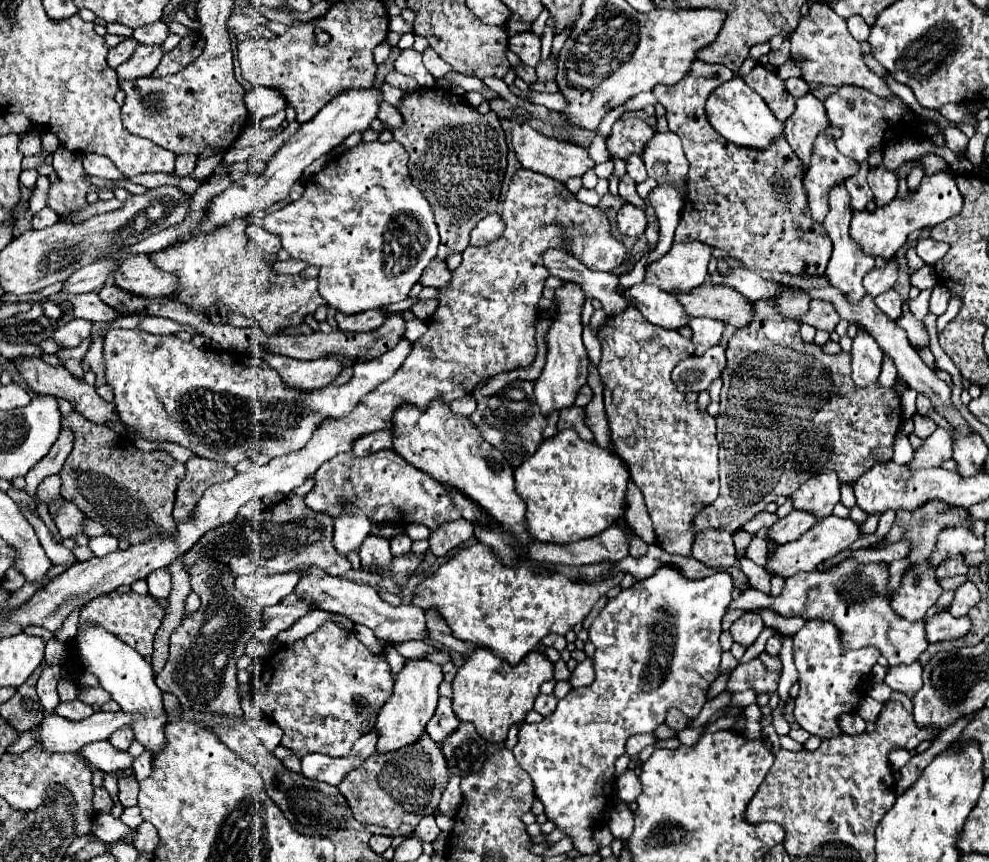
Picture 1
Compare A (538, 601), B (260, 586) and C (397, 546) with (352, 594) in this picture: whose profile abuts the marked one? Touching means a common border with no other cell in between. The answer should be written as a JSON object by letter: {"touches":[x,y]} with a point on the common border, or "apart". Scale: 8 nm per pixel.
{"A":{"touches":[418,607]},"B":{"touches":[297,584]},"C":"apart"}

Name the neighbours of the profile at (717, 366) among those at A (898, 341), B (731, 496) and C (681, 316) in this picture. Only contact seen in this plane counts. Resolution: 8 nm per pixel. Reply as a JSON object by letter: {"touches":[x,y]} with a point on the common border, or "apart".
{"A":"apart","B":{"touches":[725,365]},"C":"apart"}

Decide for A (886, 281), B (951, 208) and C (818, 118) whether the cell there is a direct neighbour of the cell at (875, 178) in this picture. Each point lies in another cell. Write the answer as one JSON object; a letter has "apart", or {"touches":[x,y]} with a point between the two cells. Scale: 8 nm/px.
{"A":"apart","B":{"touches":[887,203]},"C":"apart"}

